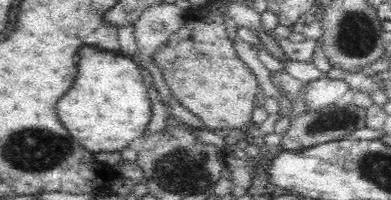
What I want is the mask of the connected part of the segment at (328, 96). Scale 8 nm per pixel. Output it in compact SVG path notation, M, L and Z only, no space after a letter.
M328 78L309 81L303 90L303 99L308 106L305 113L319 111L319 109L325 109L325 107L329 107L329 105L333 105L335 102L348 99L350 92L352 92L345 81Z

